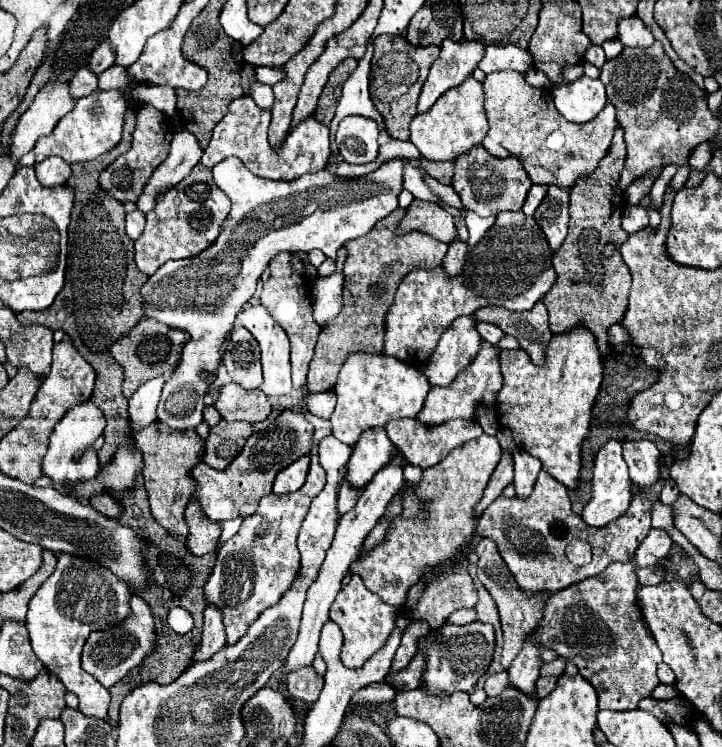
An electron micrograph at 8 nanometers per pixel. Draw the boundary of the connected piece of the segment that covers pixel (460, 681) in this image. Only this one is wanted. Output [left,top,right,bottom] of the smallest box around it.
[422,622,496,692]

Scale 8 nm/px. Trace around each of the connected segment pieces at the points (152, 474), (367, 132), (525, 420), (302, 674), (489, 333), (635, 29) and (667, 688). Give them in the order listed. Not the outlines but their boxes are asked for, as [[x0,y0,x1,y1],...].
[[134,422,204,540],[336,116,378,164],[498,324,602,488],[286,666,324,702],[476,322,502,344],[618,16,654,48],[650,683,679,700]]

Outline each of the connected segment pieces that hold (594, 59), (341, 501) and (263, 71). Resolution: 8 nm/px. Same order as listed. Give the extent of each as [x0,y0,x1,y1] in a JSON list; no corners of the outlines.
[[584,44,606,68],[338,472,362,514],[256,66,284,86]]

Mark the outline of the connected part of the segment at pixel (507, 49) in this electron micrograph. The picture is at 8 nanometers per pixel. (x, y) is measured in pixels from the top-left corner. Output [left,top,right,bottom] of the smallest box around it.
[478,46,532,74]

